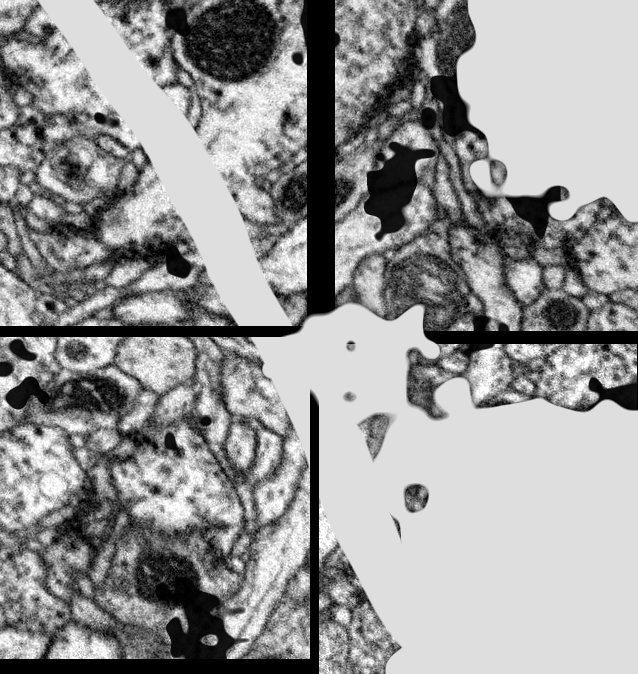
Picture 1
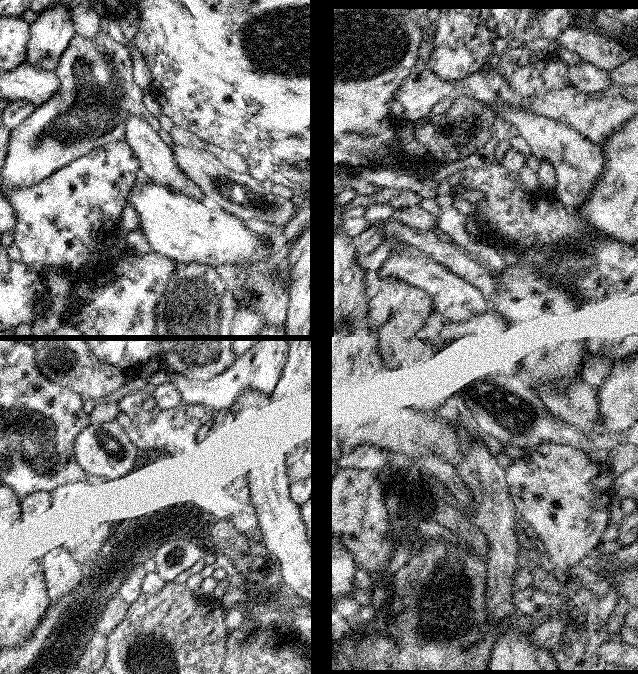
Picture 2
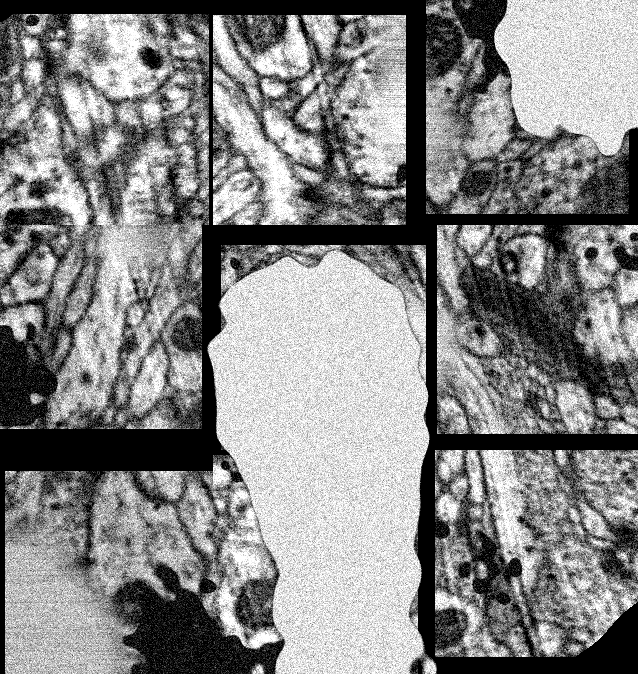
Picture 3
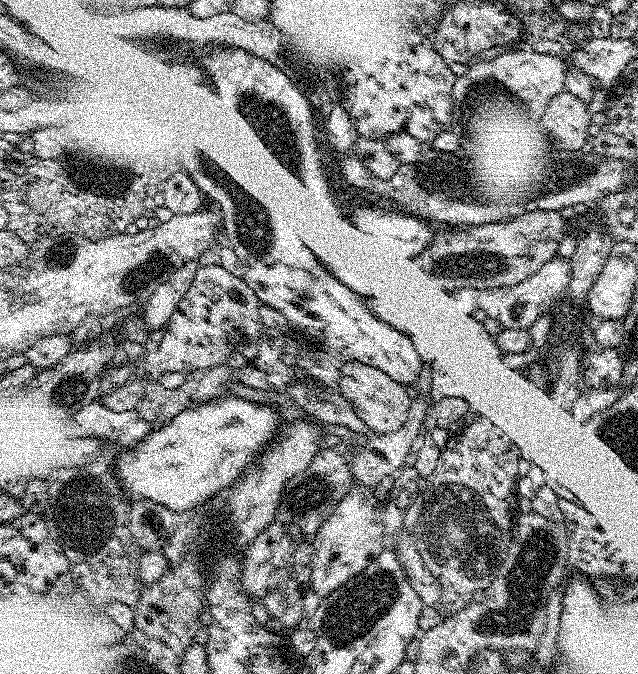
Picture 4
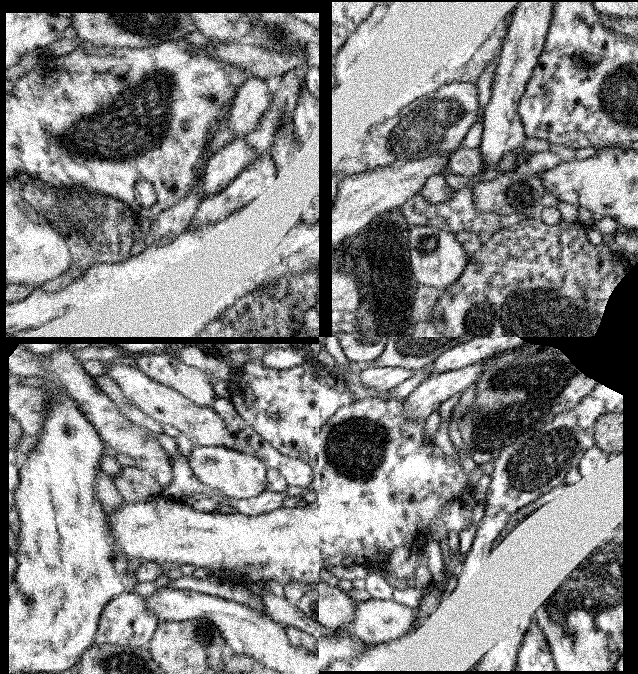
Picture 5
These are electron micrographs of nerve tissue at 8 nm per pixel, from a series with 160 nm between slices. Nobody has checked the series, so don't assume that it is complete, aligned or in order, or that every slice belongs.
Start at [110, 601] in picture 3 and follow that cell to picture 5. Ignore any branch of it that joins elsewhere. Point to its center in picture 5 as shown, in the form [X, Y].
[49, 621]

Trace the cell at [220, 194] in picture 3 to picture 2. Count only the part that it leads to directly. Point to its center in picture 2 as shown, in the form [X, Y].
[156, 158]

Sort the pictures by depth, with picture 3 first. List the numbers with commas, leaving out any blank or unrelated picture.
3, 5, 1, 2, 4

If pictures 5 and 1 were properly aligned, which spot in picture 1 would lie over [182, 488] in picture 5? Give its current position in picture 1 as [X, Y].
[44, 213]

